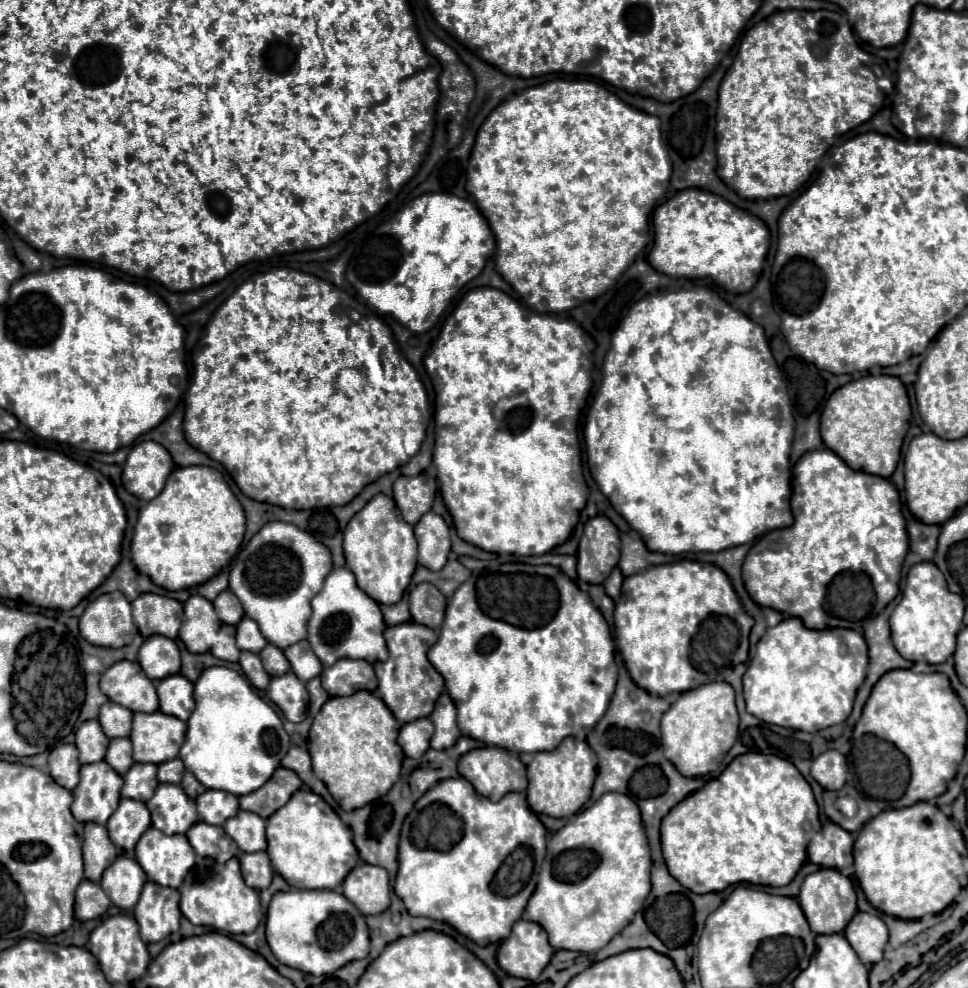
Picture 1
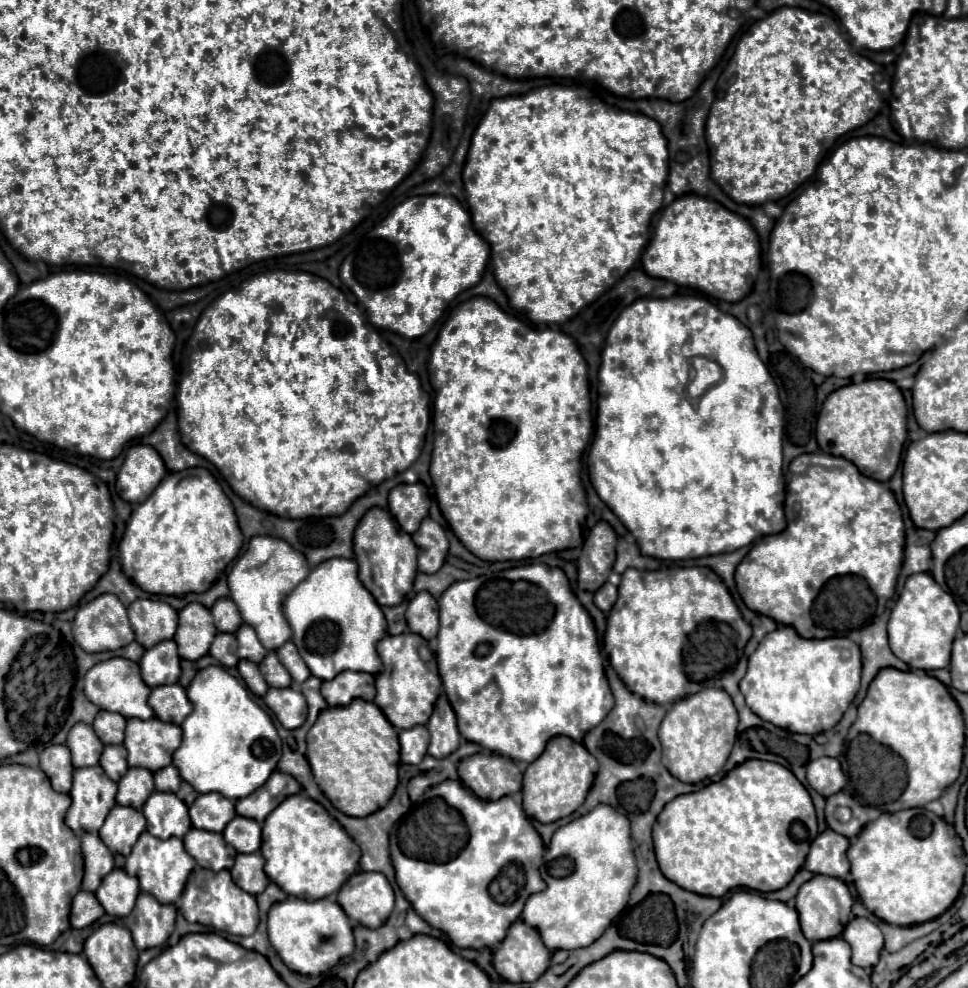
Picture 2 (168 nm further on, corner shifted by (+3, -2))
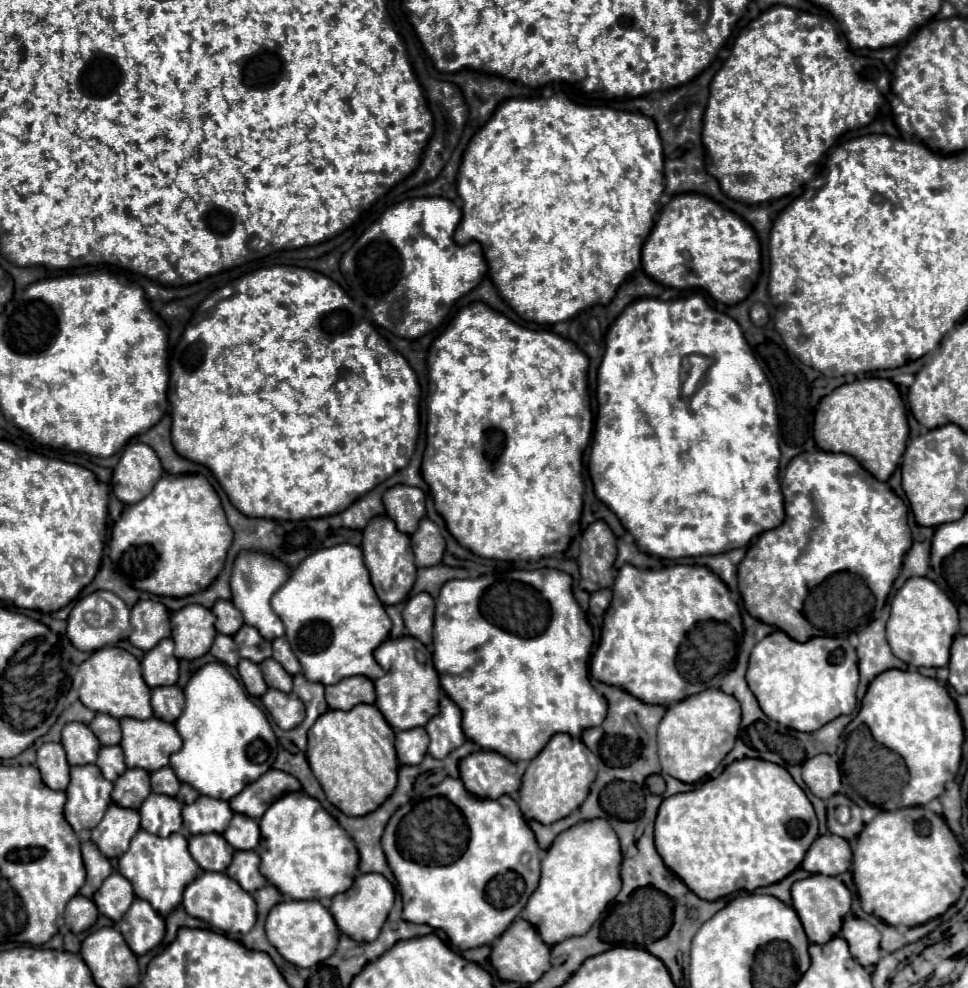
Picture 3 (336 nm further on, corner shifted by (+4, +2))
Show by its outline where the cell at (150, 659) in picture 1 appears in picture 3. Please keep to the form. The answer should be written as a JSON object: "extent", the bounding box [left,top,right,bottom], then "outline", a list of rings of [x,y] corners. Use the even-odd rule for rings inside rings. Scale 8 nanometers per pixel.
{"extent":[142,639,178,687],"outline":[[[162,639],[142,659],[142,677],[148,687],[176,685],[178,681],[178,659],[174,657],[174,641]]]}

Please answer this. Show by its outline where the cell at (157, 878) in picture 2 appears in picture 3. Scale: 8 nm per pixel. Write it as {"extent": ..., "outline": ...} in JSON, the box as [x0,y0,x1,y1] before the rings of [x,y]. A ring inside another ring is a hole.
{"extent":[118,829,200,917],"outline":[[[140,829],[130,841],[130,849],[118,859],[118,873],[132,883],[134,895],[150,901],[150,905],[154,905],[162,917],[168,917],[182,903],[182,893],[186,885],[198,877],[200,867],[188,853],[188,841],[182,833],[172,833],[164,839]]]}

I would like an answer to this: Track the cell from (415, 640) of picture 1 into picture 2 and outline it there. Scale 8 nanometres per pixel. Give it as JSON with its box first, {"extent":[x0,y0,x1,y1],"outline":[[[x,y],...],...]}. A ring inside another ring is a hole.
{"extent":[375,633,441,729],"outline":[[[401,633],[401,635],[385,635],[377,645],[377,653],[385,669],[375,677],[375,687],[377,687],[375,705],[385,713],[389,723],[397,729],[411,729],[415,725],[425,725],[441,693],[441,677],[437,673],[437,663],[433,659],[423,661],[419,655],[419,645],[423,643],[427,641],[417,633]]]}

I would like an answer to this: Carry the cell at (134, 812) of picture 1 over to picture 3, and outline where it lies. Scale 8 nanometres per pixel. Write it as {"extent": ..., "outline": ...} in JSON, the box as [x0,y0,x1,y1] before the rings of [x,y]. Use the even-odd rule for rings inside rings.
{"extent":[92,805,140,859],"outline":[[[110,805],[104,819],[92,829],[92,841],[106,853],[106,857],[116,859],[120,857],[128,845],[130,839],[140,829],[140,817],[134,809],[124,809],[118,805]]]}

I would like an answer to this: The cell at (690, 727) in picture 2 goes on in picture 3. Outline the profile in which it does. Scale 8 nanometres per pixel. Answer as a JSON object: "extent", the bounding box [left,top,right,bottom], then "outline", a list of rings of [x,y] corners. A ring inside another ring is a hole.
{"extent":[658,689,740,783],"outline":[[[706,689],[686,701],[678,701],[666,709],[658,725],[658,753],[662,773],[684,783],[696,783],[708,777],[734,747],[740,729],[740,705],[732,695],[718,689]]]}

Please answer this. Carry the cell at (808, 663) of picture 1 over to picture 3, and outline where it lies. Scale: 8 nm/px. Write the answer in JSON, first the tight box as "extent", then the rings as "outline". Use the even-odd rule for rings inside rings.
{"extent":[746,631,858,733],"outline":[[[774,631],[772,635],[764,637],[750,655],[750,667],[746,673],[746,681],[756,695],[760,709],[772,719],[778,721],[787,729],[812,733],[822,725],[834,721],[836,717],[850,715],[856,707],[856,689],[858,689],[858,657],[854,647],[848,639],[834,639],[834,637],[812,637],[806,643],[798,643],[790,639],[782,631]],[[844,645],[844,661],[836,659],[836,653],[842,651]]]}

